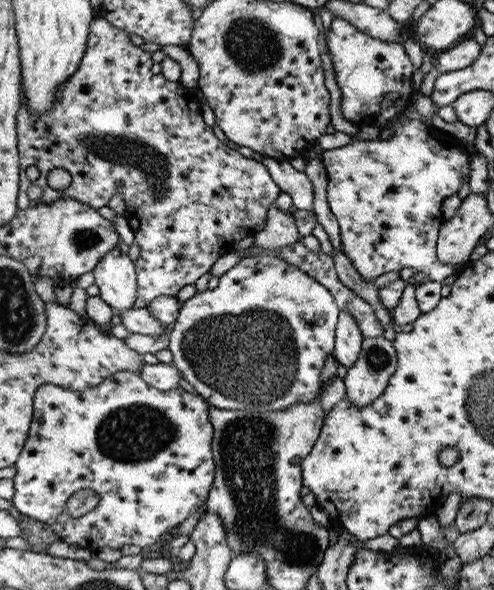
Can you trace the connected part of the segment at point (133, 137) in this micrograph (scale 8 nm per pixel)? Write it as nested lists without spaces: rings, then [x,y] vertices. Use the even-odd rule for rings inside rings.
[[[93,18],[89,23],[88,35],[86,40],[86,51],[82,54],[80,65],[76,72],[72,73],[72,77],[64,84],[60,85],[56,97],[54,97],[53,106],[48,113],[44,115],[30,115],[26,113],[27,102],[26,97],[22,97],[20,92],[20,102],[18,113],[16,115],[16,135],[17,135],[17,154],[19,157],[19,187],[16,199],[17,207],[22,209],[33,206],[38,202],[52,203],[58,199],[74,199],[78,203],[89,205],[91,208],[98,209],[106,205],[112,195],[115,193],[117,186],[120,187],[120,197],[125,204],[123,217],[127,221],[133,233],[133,240],[139,247],[139,256],[135,265],[136,278],[136,297],[133,307],[145,307],[155,297],[166,295],[175,296],[178,290],[184,285],[193,284],[201,275],[209,271],[210,266],[221,256],[234,251],[234,243],[244,239],[244,237],[252,237],[255,233],[262,231],[267,219],[267,209],[273,205],[276,197],[280,194],[279,188],[272,178],[268,175],[268,170],[262,162],[258,162],[252,158],[242,156],[236,149],[228,148],[224,142],[213,135],[212,129],[202,121],[202,113],[200,113],[199,101],[192,90],[184,88],[178,82],[170,82],[162,78],[160,74],[152,75],[150,72],[153,65],[150,53],[140,50],[140,47],[134,45],[127,37],[128,33],[110,25],[104,18]],[[28,165],[34,165],[38,168],[39,176],[35,181],[29,181],[24,175],[24,168]],[[60,168],[67,171],[71,176],[70,185],[64,191],[54,191],[48,187],[46,183],[46,173],[50,169]],[[30,186],[39,187],[42,195],[37,201],[30,201],[26,190]]]

